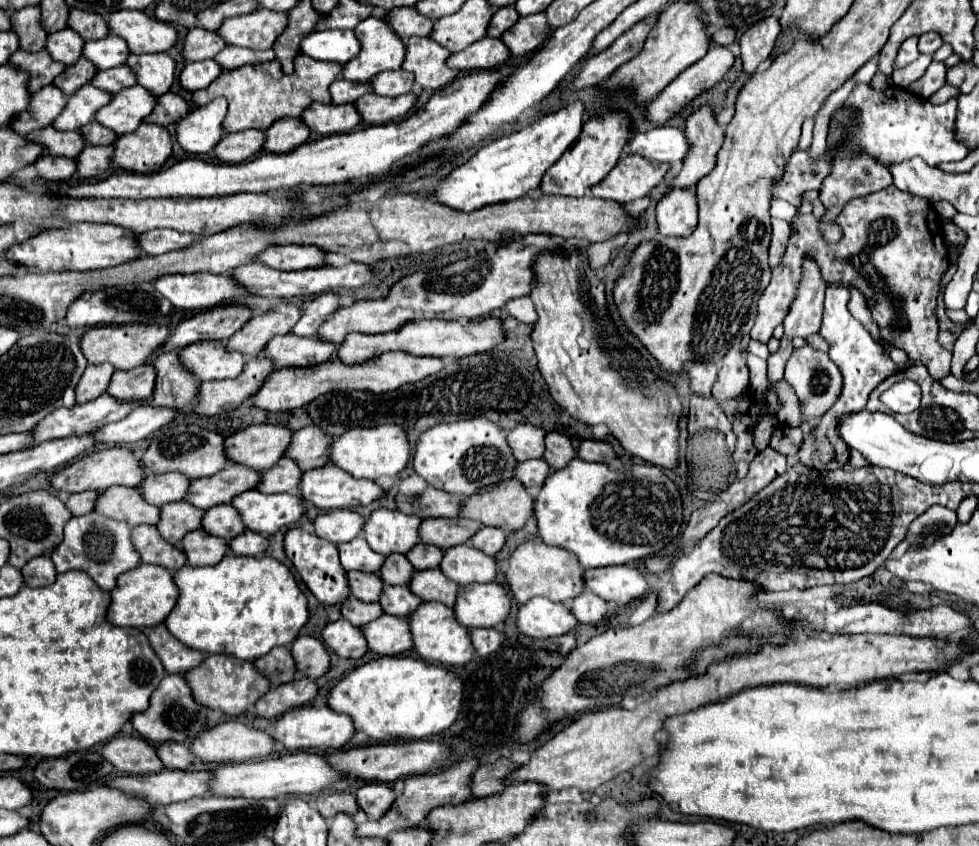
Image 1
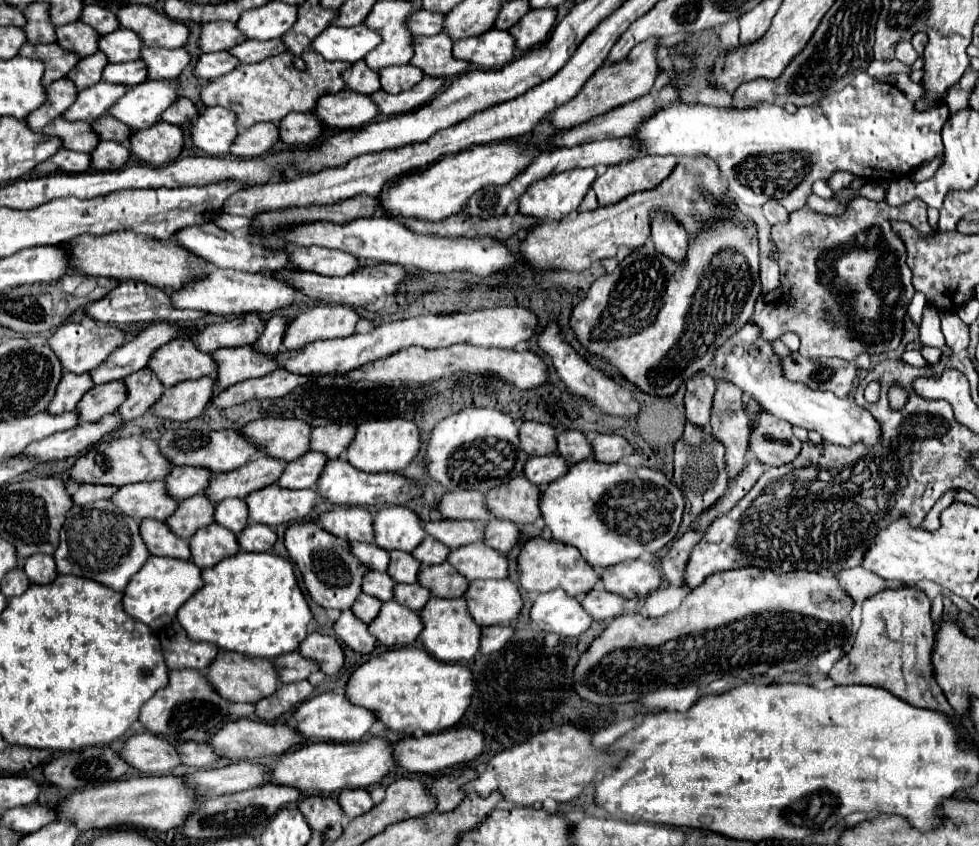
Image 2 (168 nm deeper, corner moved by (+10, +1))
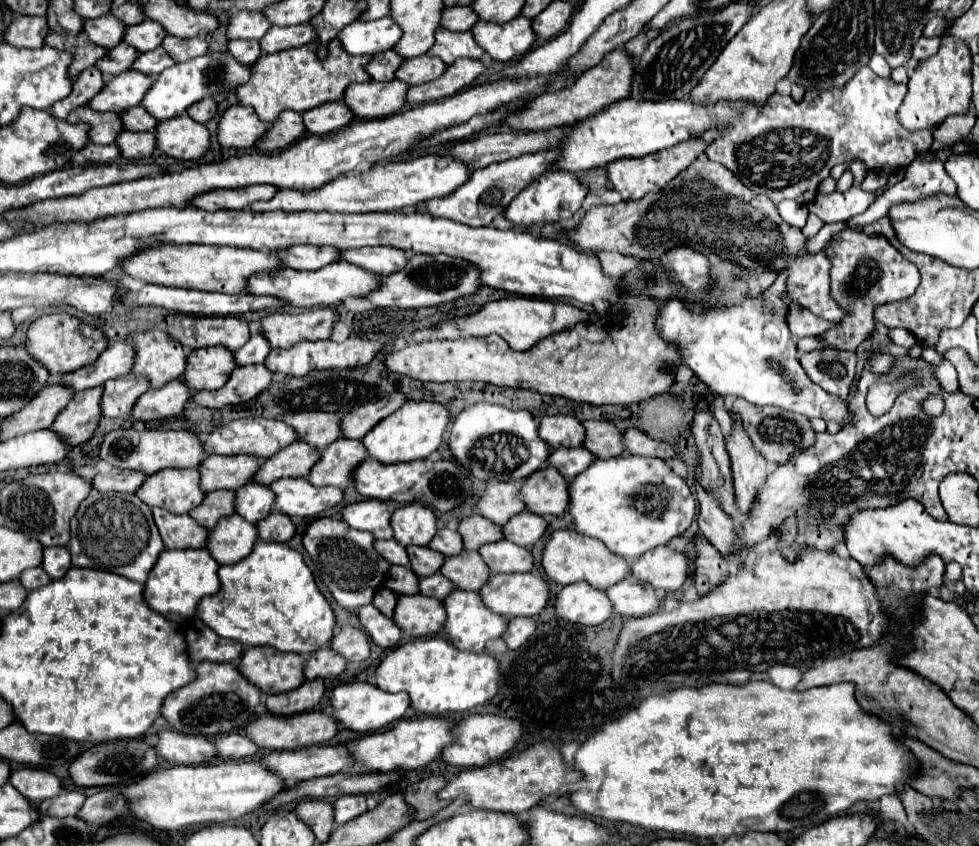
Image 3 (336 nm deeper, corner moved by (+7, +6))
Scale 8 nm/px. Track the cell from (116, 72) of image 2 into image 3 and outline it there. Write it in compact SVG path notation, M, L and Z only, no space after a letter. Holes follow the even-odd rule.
M156 48L156 50L150 50L150 52L144 52L144 54L138 54L138 58L132 62L130 70L136 70L136 72L142 72L146 76L158 76L162 70L170 68L174 62L170 60L170 56L166 56L166 52L162 48Z

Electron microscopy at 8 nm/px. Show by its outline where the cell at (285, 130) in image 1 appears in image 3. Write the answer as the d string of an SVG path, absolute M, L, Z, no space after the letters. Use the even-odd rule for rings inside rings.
M344 102L322 104L322 106L312 108L312 110L308 110L308 112L302 114L306 132L308 132L308 134L314 134L314 136L332 134L334 130L340 130L340 128L348 126L352 118L354 118L354 116L352 116L352 112L346 108Z

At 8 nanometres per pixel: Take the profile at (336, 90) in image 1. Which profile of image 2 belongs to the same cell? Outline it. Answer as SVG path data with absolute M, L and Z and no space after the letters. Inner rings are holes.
M357 61L353 67L343 71L343 81L349 89L357 93L375 93L381 89L379 85L379 71L373 71L367 67L365 61Z

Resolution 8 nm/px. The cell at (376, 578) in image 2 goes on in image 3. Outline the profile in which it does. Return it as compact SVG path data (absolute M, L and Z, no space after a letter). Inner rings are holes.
M390 566L384 586L388 586L398 596L400 594L416 594L418 592L418 576L414 576L414 572L408 566Z

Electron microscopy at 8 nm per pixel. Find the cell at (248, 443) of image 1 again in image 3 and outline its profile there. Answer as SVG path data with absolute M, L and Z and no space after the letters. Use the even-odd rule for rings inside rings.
M296 412L296 414L284 414L280 420L296 430L298 440L310 444L316 450L322 450L326 448L326 444L332 444L334 440L342 438L338 430L338 420L340 420L338 414Z

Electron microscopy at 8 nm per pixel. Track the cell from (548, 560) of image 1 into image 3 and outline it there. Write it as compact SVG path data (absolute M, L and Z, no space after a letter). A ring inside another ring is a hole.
M556 530L548 538L548 544L542 552L542 568L546 576L562 586L574 584L574 582L588 582L590 586L598 590L606 590L608 586L624 580L630 574L628 562L620 556L614 556L602 542L592 540L590 536L582 536L574 530Z

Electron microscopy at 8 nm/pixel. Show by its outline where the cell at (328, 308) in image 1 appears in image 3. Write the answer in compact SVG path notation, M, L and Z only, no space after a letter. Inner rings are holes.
M254 332L252 338L234 354L234 358L238 360L240 366L248 366L264 362L268 352L270 352L270 342L266 340L266 336L262 336L262 332Z

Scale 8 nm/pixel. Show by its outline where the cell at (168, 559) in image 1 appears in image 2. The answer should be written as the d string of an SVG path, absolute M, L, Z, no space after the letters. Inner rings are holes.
M143 519L141 521L141 537L149 547L151 555L163 555L163 557L175 557L175 559L189 559L189 543L181 537L175 537L171 529L165 525L165 521L157 519Z

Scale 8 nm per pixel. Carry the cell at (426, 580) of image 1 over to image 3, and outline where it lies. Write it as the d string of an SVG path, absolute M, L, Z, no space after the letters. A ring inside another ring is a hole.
M462 550L462 554L444 560L440 574L446 576L458 590L478 592L478 588L482 588L482 584L488 580L490 570L486 568L478 552Z

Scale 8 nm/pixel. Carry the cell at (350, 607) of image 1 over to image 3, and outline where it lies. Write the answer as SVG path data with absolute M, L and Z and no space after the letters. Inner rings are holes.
M382 586L382 588L374 594L374 602L372 602L372 604L374 604L374 606L376 606L384 616L388 616L388 618L390 618L390 616L392 616L392 612L394 612L396 598L398 598L398 596L396 596L394 592L390 592L388 588L384 588L384 586Z

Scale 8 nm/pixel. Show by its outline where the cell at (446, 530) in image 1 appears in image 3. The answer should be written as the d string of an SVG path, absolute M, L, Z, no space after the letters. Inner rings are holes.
M478 514L462 518L458 524L458 532L462 534L464 548L468 550L478 550L482 544L496 542L502 538L502 528Z

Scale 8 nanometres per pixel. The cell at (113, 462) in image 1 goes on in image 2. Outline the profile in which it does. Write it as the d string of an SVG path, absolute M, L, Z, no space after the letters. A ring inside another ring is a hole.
M133 435L133 437L115 437L109 441L103 441L95 445L89 453L77 459L77 463L71 469L71 477L83 483L101 483L101 485L115 485L123 487L127 483L139 483L139 481L155 481L165 479L171 471L171 463L159 453L159 445L153 439Z

